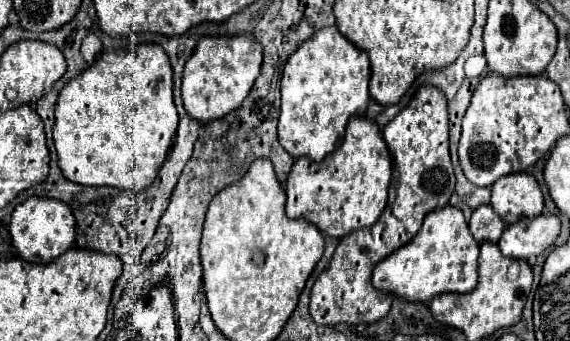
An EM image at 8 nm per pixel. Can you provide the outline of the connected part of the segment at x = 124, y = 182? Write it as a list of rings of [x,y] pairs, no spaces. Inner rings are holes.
[[[140,44],[134,46],[130,50],[112,50],[112,52],[102,52],[92,66],[88,66],[82,74],[78,74],[76,78],[72,78],[70,82],[66,82],[66,86],[60,90],[58,94],[58,102],[56,102],[56,124],[54,124],[54,144],[56,144],[56,152],[58,152],[58,164],[62,174],[78,184],[88,184],[88,186],[118,186],[124,190],[132,190],[132,192],[140,192],[146,186],[150,186],[150,182],[156,178],[158,168],[162,166],[164,158],[168,156],[168,148],[172,146],[174,134],[178,128],[178,112],[172,100],[172,68],[170,68],[170,60],[166,56],[166,52],[162,50],[160,44]]]

